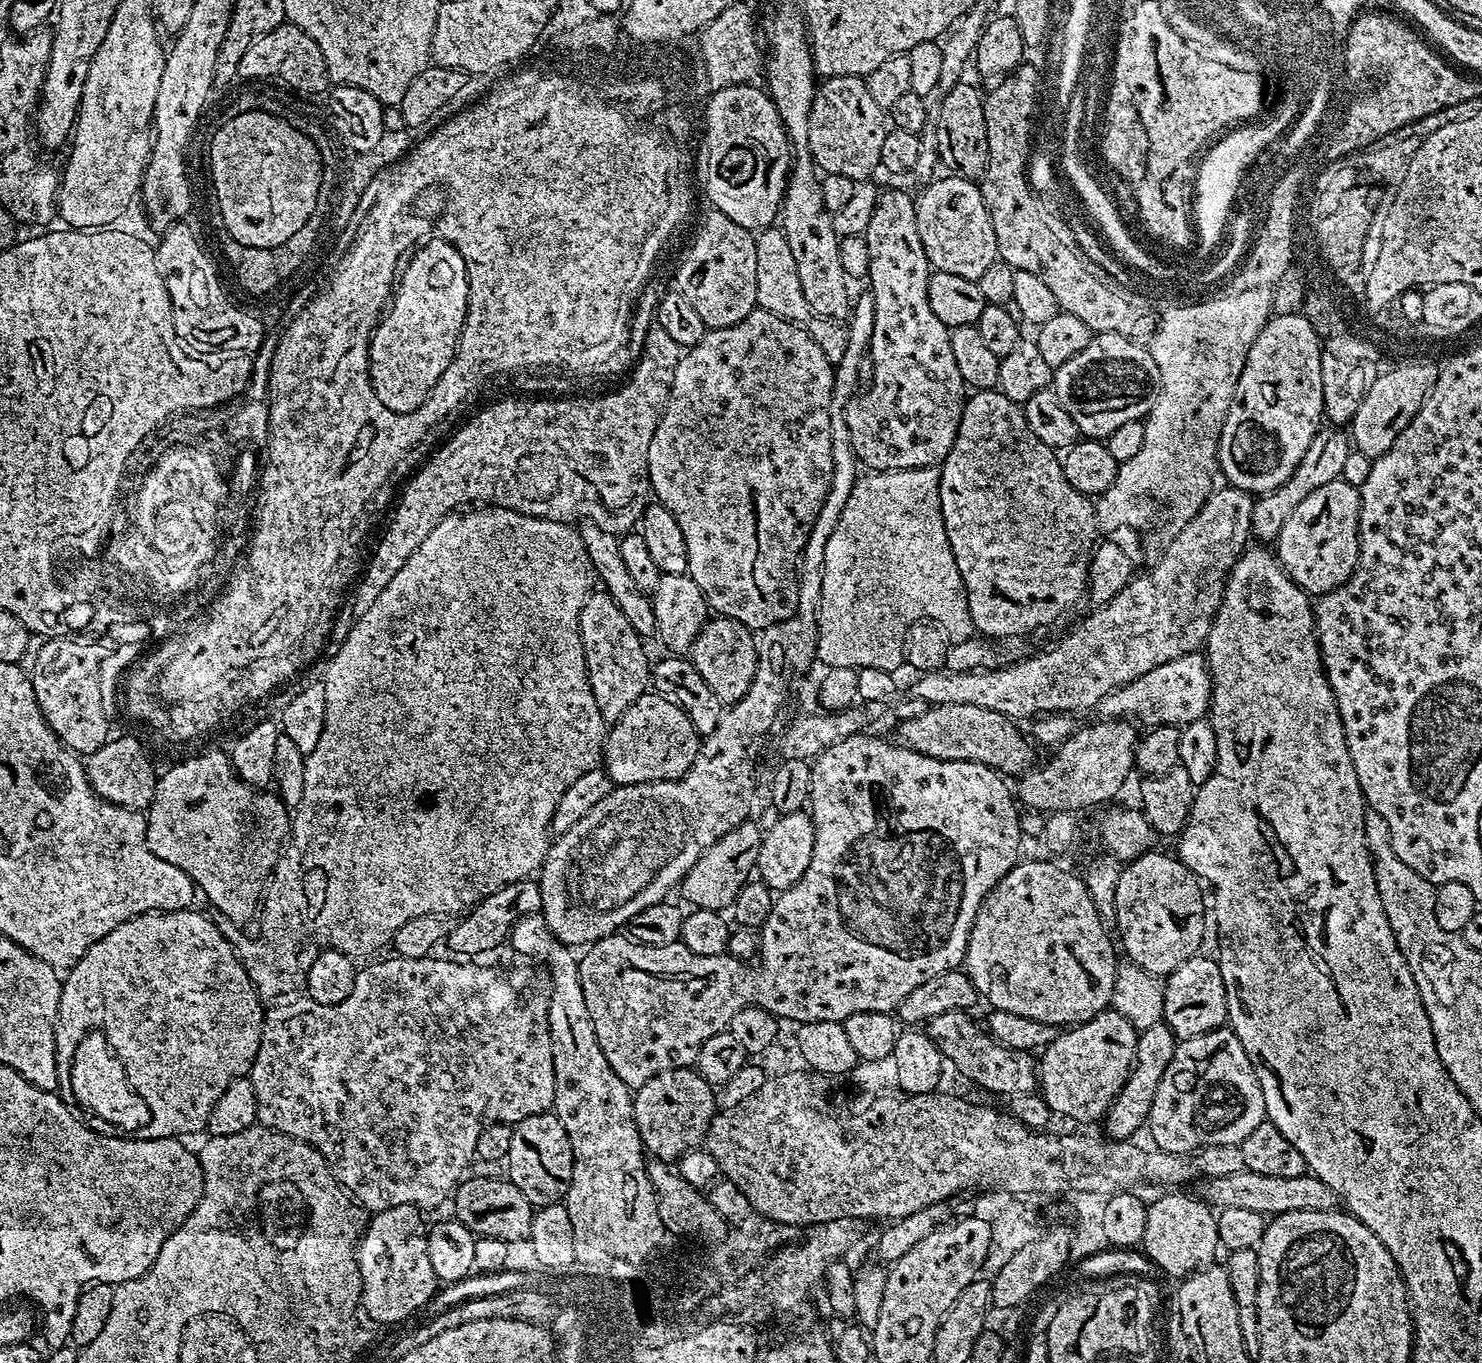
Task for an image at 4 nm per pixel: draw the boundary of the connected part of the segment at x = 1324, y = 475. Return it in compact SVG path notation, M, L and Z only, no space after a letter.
M1324 428L1317 432L1310 442L1309 449L1306 450L1306 454L1303 455L1302 461L1295 468L1294 474L1281 487L1255 501L1251 525L1251 533L1254 538L1260 538L1259 541L1264 544L1275 541L1276 536L1281 532L1283 522L1290 518L1295 507L1307 495L1341 477L1342 467L1346 464L1346 458L1352 451L1349 437L1342 433L1344 432L1336 428Z

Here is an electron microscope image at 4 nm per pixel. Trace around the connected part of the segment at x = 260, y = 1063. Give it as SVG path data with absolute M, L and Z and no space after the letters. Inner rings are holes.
M393 955L391 959L361 967L356 974L354 990L337 1004L319 1004L307 998L292 998L287 1002L273 1003L264 1014L258 1054L250 1073L254 1098L258 1102L257 1121L263 1127L271 1128L273 1132L292 1136L295 1140L301 1140L319 1150L332 1169L336 1183L368 1214L390 1210L403 1204L415 1204L421 1210L438 1207L447 1196L449 1199L455 1193L458 1185L465 1179L464 1171L476 1156L478 1138L485 1127L484 1120L492 1119L492 1122L500 1126L515 1126L522 1118L547 1112L556 1103L554 1054L550 1046L548 1021L548 1003L552 990L543 975L507 976L496 968L479 968L476 962L461 962L456 958L436 960L435 955L422 958Z

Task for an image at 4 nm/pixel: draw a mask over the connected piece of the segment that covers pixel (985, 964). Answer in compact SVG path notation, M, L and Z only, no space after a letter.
M1021 859L1016 863L1002 879L988 891L988 897L980 904L980 909L976 915L976 921L972 924L972 930L968 933L968 951L964 953L964 964L968 979L971 980L976 991L992 1003L991 1007L998 1012L1009 1012L1018 1014L1022 1018L1035 1020L1041 1026L1047 1024L1064 1024L1060 1026L1075 1026L1088 1022L1099 1012L1107 1009L1111 1005L1111 995L1114 993L1114 982L1118 959L1118 948L1108 937L1109 929L1100 920L1098 910L1095 909L1094 902L1091 901L1087 887L1079 875L1067 872L1064 868L1059 868L1056 864L1051 864L1048 860L1027 860Z

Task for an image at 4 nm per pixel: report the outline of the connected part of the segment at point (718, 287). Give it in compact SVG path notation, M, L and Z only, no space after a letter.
M708 210L692 245L680 260L675 287L698 310L698 318L708 328L734 326L757 307L758 254L756 236L749 229L738 226L726 214Z

